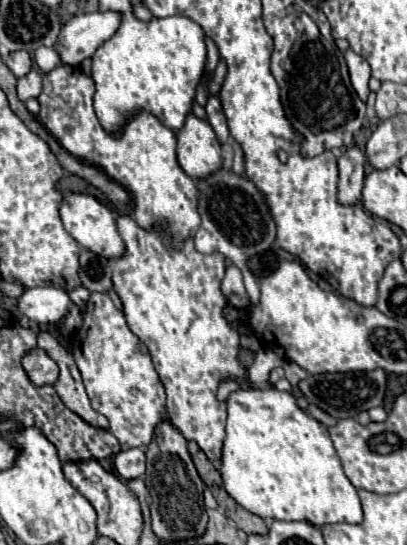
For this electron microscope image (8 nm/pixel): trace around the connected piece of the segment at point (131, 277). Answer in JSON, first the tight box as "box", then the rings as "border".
{"box":[112,215,246,463],"border":[[[128,215],[118,217],[116,223],[118,233],[126,245],[126,253],[114,261],[112,283],[122,301],[128,327],[148,347],[160,381],[166,387],[166,409],[170,423],[184,435],[186,441],[196,441],[212,463],[218,463],[222,459],[222,443],[226,437],[226,403],[216,399],[216,391],[222,381],[246,375],[246,367],[238,359],[240,335],[222,315],[222,309],[228,303],[220,291],[226,273],[226,257],[220,253],[204,255],[196,251],[192,239],[184,243],[182,251],[176,251],[170,245],[170,239],[164,235],[162,227],[152,231],[140,229]]]}

